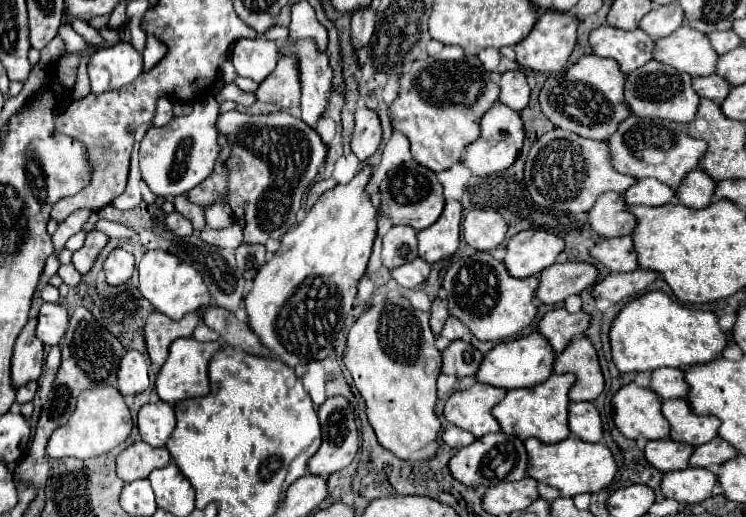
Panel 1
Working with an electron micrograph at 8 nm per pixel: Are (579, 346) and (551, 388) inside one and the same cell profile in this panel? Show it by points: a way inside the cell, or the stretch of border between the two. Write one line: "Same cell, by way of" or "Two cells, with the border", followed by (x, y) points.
Two cells, with the border (553, 372), (557, 374), (573, 373), (573, 376), (575, 376), (575, 383), (572, 385), (572, 387), (570, 387), (570, 390), (568, 391), (569, 402)

